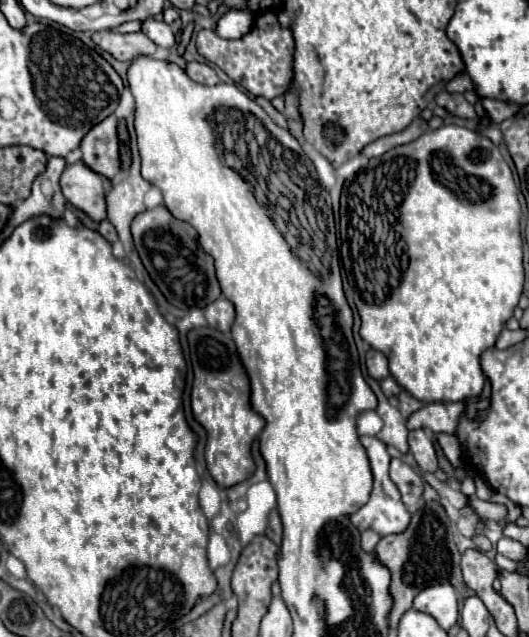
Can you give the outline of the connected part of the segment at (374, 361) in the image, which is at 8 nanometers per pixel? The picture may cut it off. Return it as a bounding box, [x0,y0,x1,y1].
[365,349,389,381]

